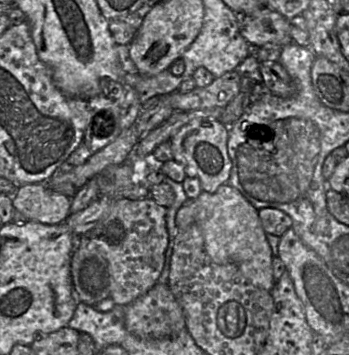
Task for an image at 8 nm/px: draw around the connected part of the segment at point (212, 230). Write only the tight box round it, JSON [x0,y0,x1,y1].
[175,184,276,292]

